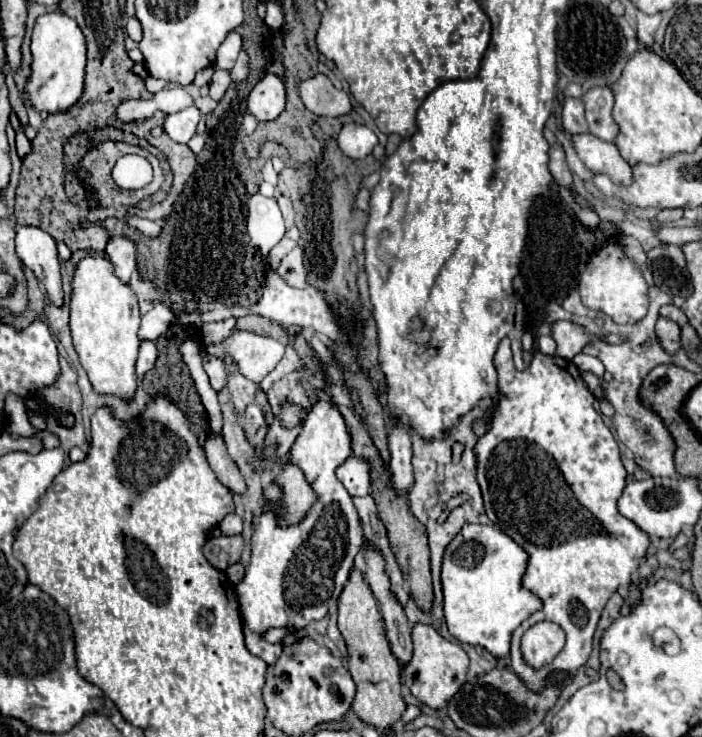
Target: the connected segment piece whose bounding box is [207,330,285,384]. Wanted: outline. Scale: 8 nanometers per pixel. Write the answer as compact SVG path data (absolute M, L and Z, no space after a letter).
M241 330L223 340L219 346L209 344L207 352L219 358L229 358L231 362L237 364L241 374L259 384L261 378L267 376L277 366L285 348L283 342L275 338Z

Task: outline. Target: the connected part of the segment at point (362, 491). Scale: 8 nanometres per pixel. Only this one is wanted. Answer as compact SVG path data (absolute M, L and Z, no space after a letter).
M349 456L339 468L337 478L351 496L367 496L371 490L371 466L361 456Z

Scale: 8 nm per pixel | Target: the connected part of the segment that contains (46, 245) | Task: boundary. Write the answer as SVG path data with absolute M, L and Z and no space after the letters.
M17 226L15 242L17 242L17 256L23 260L27 268L33 270L33 274L45 288L47 298L53 304L61 306L63 292L61 292L61 272L55 240L37 226Z

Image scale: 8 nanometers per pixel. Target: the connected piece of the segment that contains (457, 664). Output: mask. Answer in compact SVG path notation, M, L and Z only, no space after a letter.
M417 622L411 628L411 638L413 638L413 656L411 656L409 662L403 664L403 684L425 706L429 706L433 710L443 708L443 706L447 706L449 698L463 686L467 666L469 666L469 658L459 644L447 642L429 624Z

